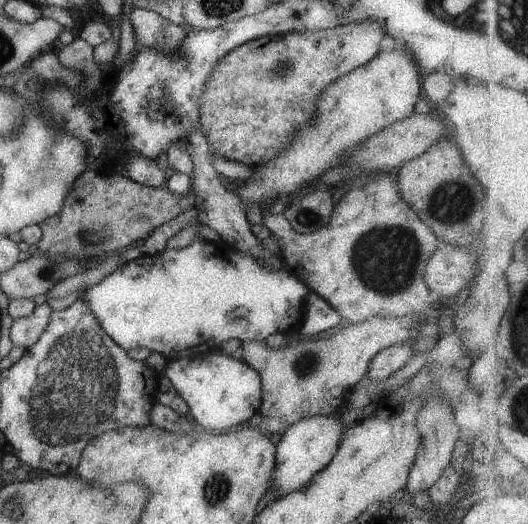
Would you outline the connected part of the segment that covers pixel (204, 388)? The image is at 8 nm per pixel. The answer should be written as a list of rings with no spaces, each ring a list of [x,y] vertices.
[[[214,351],[169,360],[158,375],[169,379],[189,407],[189,415],[207,431],[222,431],[242,421],[250,421],[261,404],[260,376],[242,359],[216,355]]]

